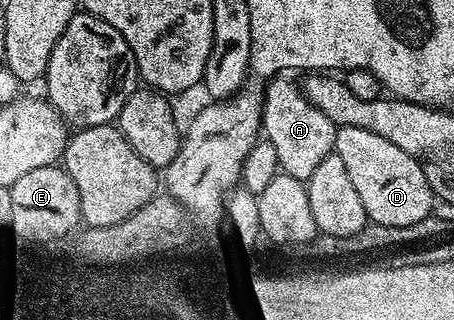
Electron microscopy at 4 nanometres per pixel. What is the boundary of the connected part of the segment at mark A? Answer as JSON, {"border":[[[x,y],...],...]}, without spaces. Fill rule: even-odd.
{"border":[[[273,78],[268,81],[269,85],[263,88],[263,103],[261,105],[261,127],[263,129],[264,139],[275,146],[275,154],[280,171],[287,176],[294,176],[295,179],[302,182],[308,181],[311,174],[315,174],[315,166],[323,162],[333,151],[337,142],[338,125],[331,122],[323,110],[319,110],[308,98],[300,87],[297,88],[289,81],[289,78]]]}

